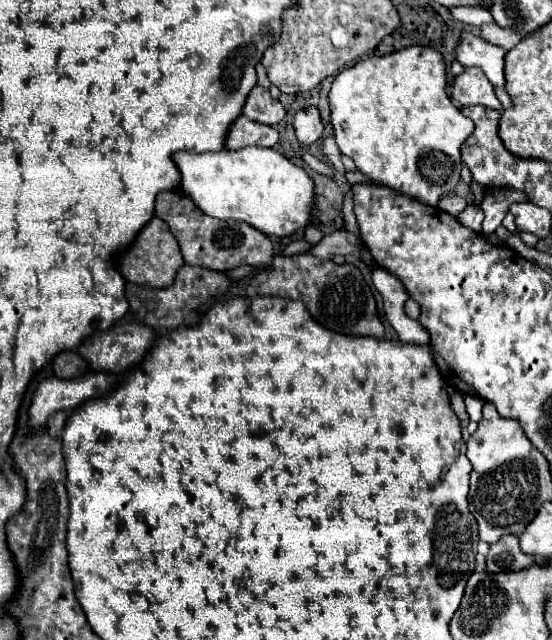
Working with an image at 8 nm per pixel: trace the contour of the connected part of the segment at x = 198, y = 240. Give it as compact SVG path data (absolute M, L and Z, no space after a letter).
M179 190L161 192L157 196L155 204L157 204L155 214L169 224L171 234L177 238L177 242L181 246L185 264L223 272L223 270L237 268L241 264L265 266L265 262L273 260L273 256L275 256L273 244L265 234L261 234L253 226L247 226L247 222L219 222L219 220L203 214L195 206L195 202Z

